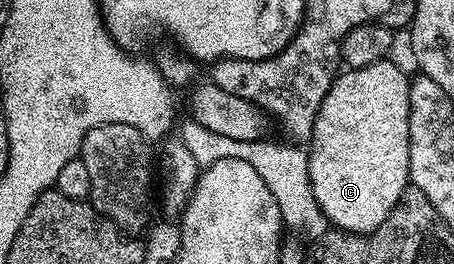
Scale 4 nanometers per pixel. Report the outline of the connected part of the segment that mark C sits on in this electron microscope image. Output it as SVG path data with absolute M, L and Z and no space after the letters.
M389 59L373 66L347 68L340 71L329 86L329 94L317 110L313 134L307 148L309 178L313 198L334 227L345 232L370 234L389 218L389 210L397 206L397 198L409 186L409 90L411 80Z

